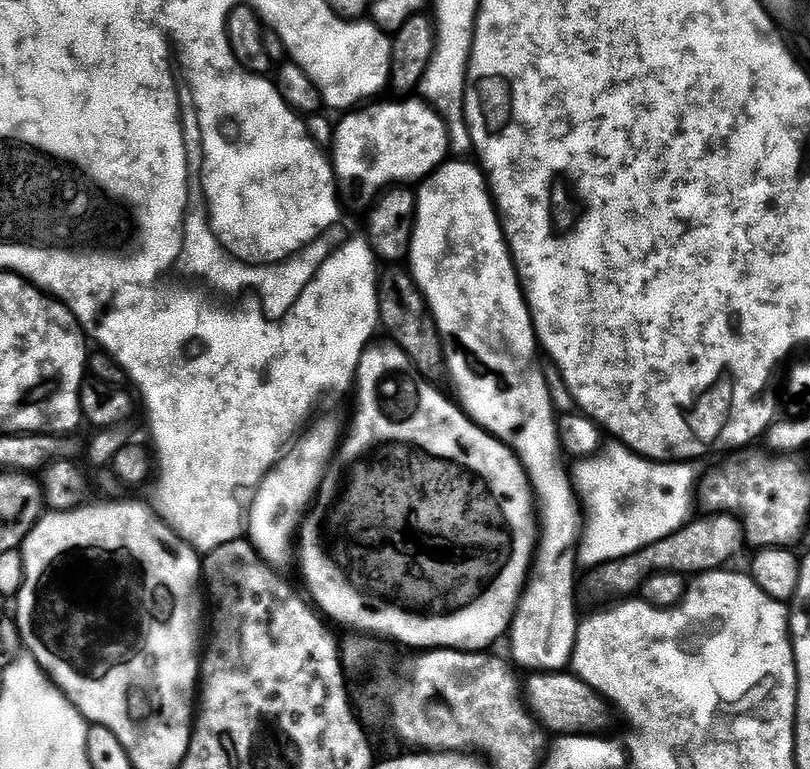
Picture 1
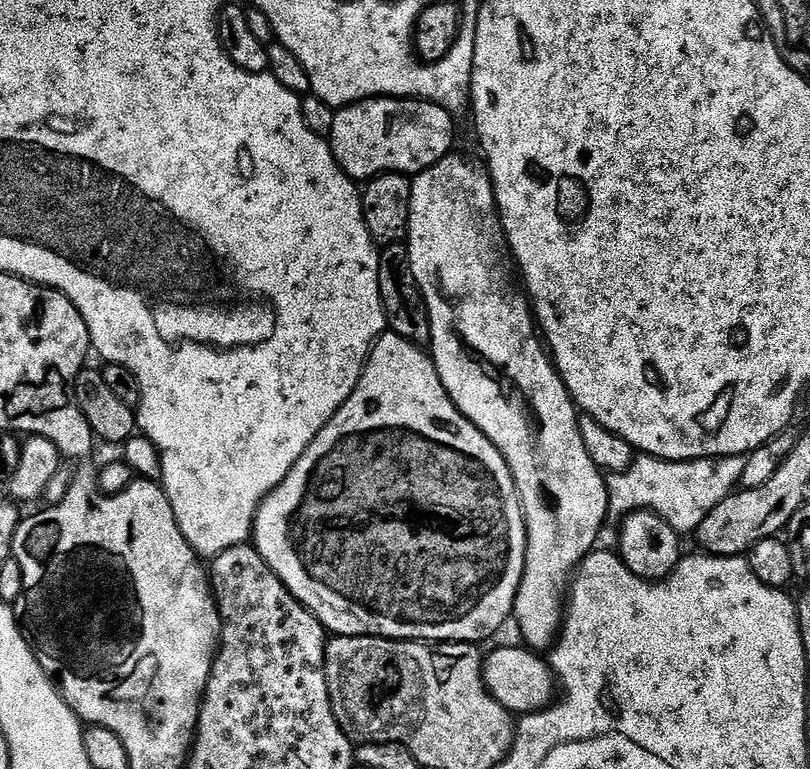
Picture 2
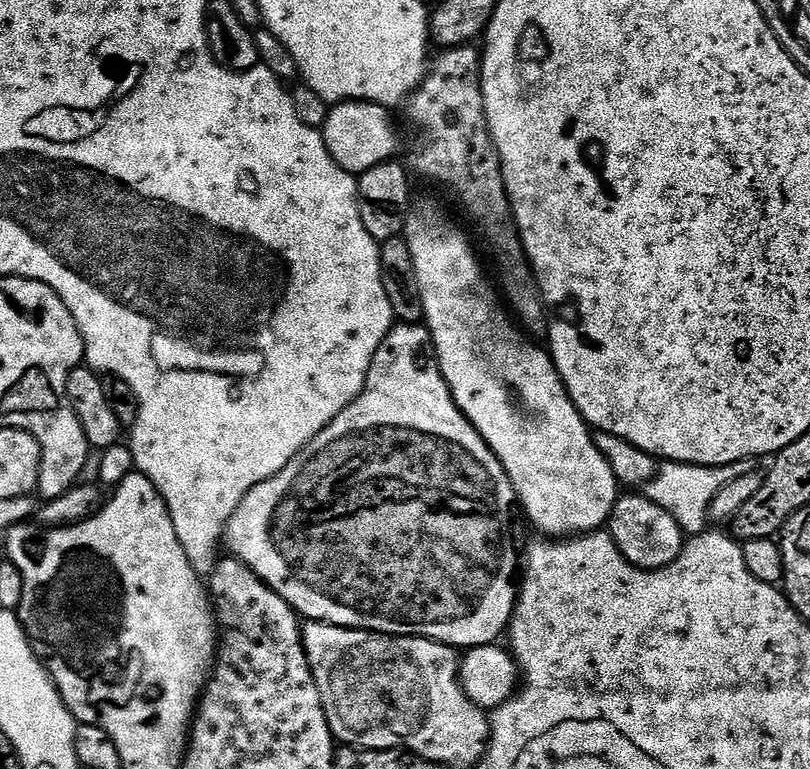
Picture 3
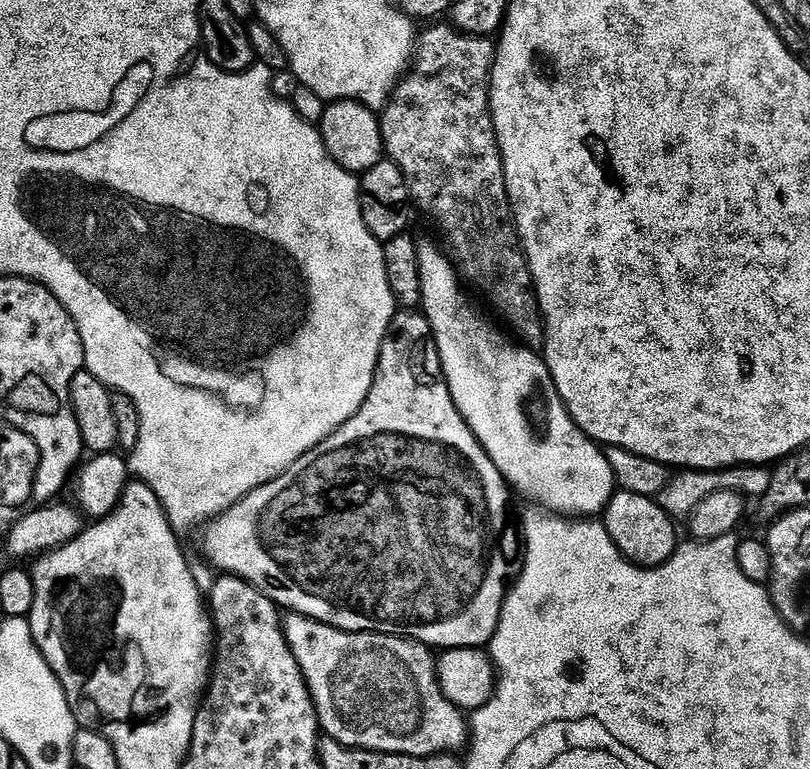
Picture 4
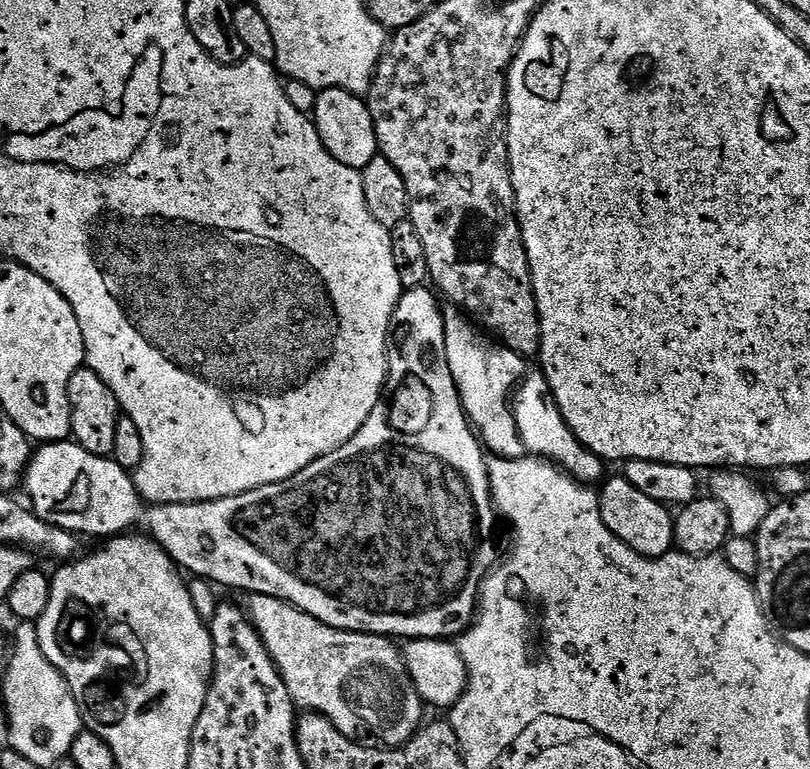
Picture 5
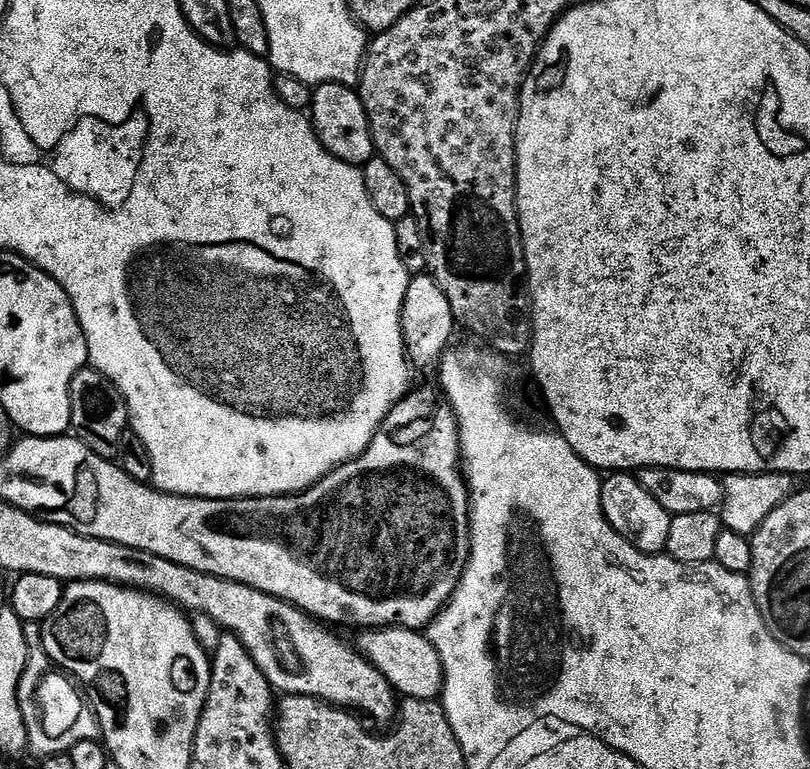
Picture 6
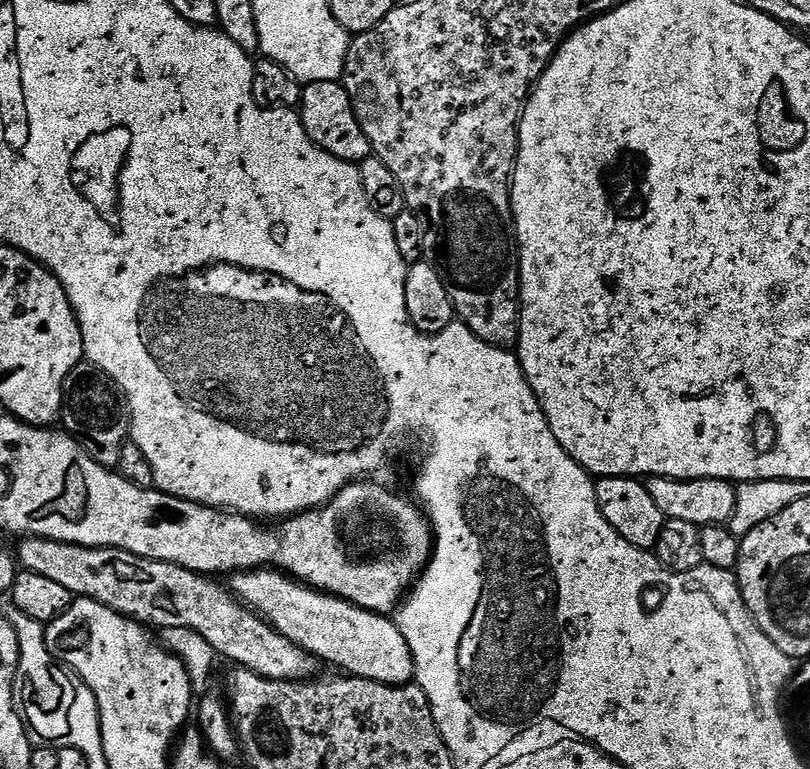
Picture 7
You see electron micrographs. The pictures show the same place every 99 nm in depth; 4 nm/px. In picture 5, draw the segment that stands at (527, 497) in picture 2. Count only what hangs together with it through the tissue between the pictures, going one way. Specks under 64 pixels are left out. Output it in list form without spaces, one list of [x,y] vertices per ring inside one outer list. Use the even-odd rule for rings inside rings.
[[[448,306],[443,309],[443,313],[446,362],[450,366],[456,388],[460,391],[460,404],[464,407],[464,413],[487,451],[510,460],[521,460],[523,456],[550,460],[581,484],[592,486],[595,480],[603,481],[606,476],[605,461],[595,456],[582,442],[578,442],[575,434],[568,429],[567,422],[556,408],[556,401],[548,391],[548,379],[544,377],[543,371],[531,359],[510,352],[503,344],[489,339],[461,309]]]

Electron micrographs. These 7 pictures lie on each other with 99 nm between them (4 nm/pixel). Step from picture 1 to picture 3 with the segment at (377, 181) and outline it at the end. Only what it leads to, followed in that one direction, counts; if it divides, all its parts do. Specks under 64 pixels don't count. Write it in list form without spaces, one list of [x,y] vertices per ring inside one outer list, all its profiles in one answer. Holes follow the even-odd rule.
[[[346,100],[329,107],[328,117],[322,129],[326,150],[342,170],[359,174],[374,166],[393,159],[400,148],[396,137],[396,124],[392,121],[393,113],[384,105],[375,102]]]

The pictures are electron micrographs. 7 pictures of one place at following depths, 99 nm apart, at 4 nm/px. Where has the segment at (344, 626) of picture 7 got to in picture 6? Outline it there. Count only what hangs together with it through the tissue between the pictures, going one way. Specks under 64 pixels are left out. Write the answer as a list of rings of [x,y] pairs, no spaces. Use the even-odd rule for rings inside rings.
[[[374,628],[361,631],[359,636],[358,651],[360,655],[365,656],[392,683],[393,689],[401,697],[409,696],[412,700],[432,700],[435,696],[437,699],[441,695],[444,686],[444,671],[440,665],[438,654],[425,635],[410,628]]]

